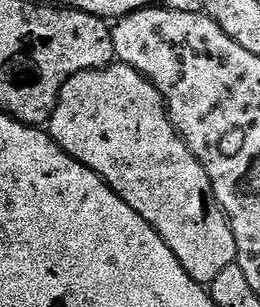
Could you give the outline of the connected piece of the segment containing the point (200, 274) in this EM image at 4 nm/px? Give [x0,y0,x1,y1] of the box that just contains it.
[49,61,237,285]

